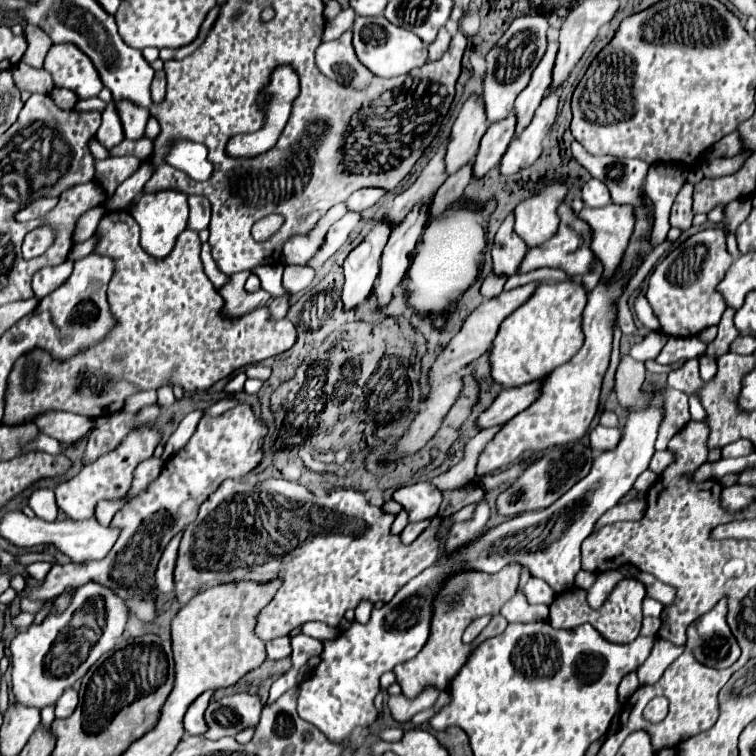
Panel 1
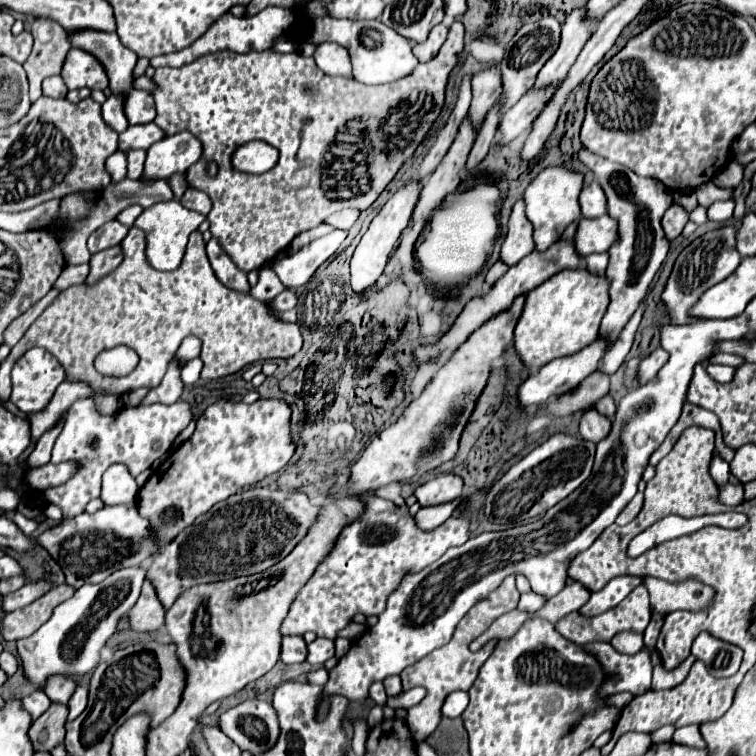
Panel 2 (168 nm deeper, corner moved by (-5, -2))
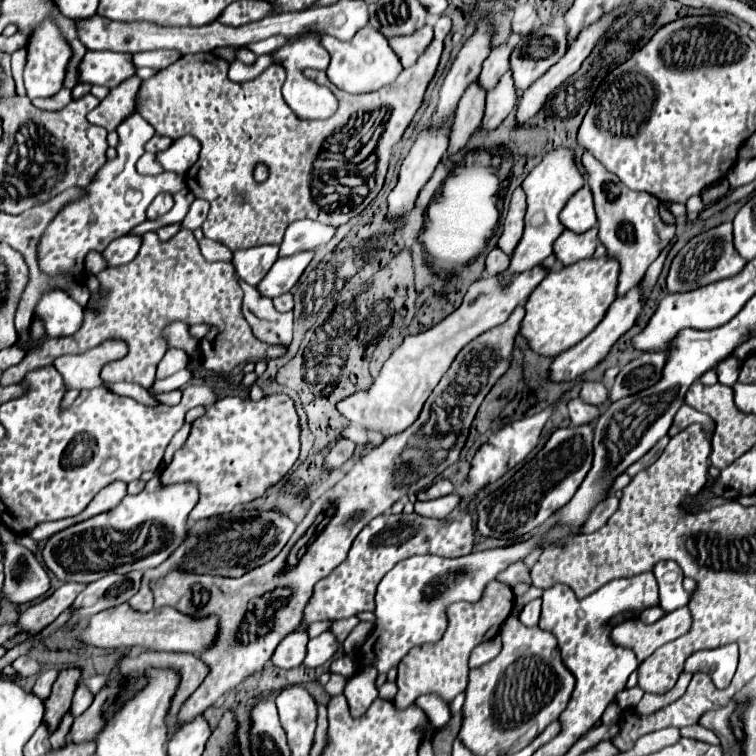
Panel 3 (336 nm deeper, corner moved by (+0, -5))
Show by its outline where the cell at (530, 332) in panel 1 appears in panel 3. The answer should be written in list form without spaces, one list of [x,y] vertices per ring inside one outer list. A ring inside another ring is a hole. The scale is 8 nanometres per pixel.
[[[612,256],[586,258],[560,270],[550,270],[534,288],[526,302],[526,316],[520,332],[528,338],[532,350],[542,356],[558,356],[578,344],[604,318],[610,304],[616,300],[620,264]]]

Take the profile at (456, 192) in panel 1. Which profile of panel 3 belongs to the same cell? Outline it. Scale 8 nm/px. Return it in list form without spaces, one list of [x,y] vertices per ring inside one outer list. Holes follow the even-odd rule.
[[[508,70],[500,82],[488,92],[486,96],[486,114],[482,118],[484,130],[494,130],[500,126],[500,122],[508,116],[508,112],[514,108],[518,96],[512,80],[512,72]]]

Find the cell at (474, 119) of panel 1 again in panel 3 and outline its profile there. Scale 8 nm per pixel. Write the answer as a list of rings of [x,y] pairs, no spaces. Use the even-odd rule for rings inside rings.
[[[504,42],[496,48],[492,48],[490,56],[484,60],[484,66],[482,66],[482,72],[478,76],[478,82],[486,88],[486,90],[492,90],[500,76],[510,68],[508,66],[508,60],[510,60],[510,52],[512,52],[512,46],[510,42]]]

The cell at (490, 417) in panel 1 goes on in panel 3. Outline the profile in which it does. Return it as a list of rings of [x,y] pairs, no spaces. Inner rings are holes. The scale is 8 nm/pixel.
[[[634,286],[634,288],[632,288],[630,292],[626,292],[624,296],[618,296],[618,298],[612,302],[612,306],[608,308],[604,320],[594,328],[592,334],[588,334],[584,340],[580,340],[580,344],[572,346],[570,350],[564,350],[562,354],[558,354],[558,356],[554,358],[552,368],[550,368],[552,380],[554,380],[554,382],[574,380],[574,378],[578,378],[580,374],[584,374],[586,370],[592,370],[592,368],[610,352],[610,348],[614,346],[614,342],[616,342],[624,332],[628,332],[628,330],[634,326],[638,314],[642,312],[642,306],[644,306],[644,300],[642,300],[642,288],[640,288],[640,286]]]

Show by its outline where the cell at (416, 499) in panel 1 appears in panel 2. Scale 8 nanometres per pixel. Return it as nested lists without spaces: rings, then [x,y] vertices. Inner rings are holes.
[[[439,475],[433,481],[423,483],[415,489],[415,497],[421,507],[433,507],[459,499],[463,493],[463,481],[455,475]]]

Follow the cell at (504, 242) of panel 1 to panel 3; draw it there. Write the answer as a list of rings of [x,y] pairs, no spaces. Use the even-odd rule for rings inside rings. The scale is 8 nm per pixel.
[[[516,188],[510,200],[510,208],[508,208],[508,216],[504,220],[504,232],[498,240],[498,248],[504,254],[512,254],[512,250],[516,248],[518,240],[522,238],[522,230],[524,230],[524,214],[526,214],[526,194],[522,188]]]

